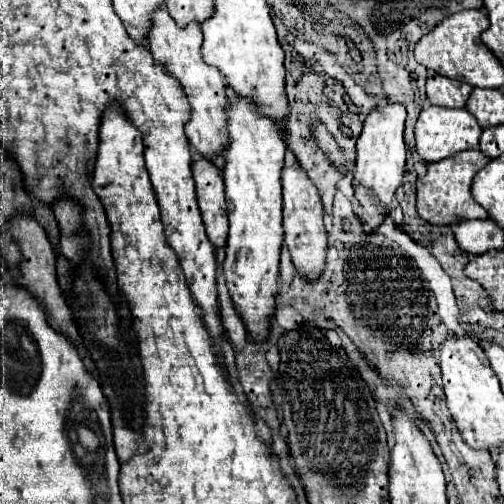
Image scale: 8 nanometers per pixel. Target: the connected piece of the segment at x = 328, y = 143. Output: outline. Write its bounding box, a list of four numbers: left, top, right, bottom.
[314,124,344,168]

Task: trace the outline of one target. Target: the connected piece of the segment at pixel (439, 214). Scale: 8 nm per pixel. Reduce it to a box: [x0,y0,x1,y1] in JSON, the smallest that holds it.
[416,150,490,226]

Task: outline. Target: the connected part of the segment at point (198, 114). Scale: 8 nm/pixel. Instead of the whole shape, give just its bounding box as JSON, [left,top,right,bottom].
[148,10,230,160]

